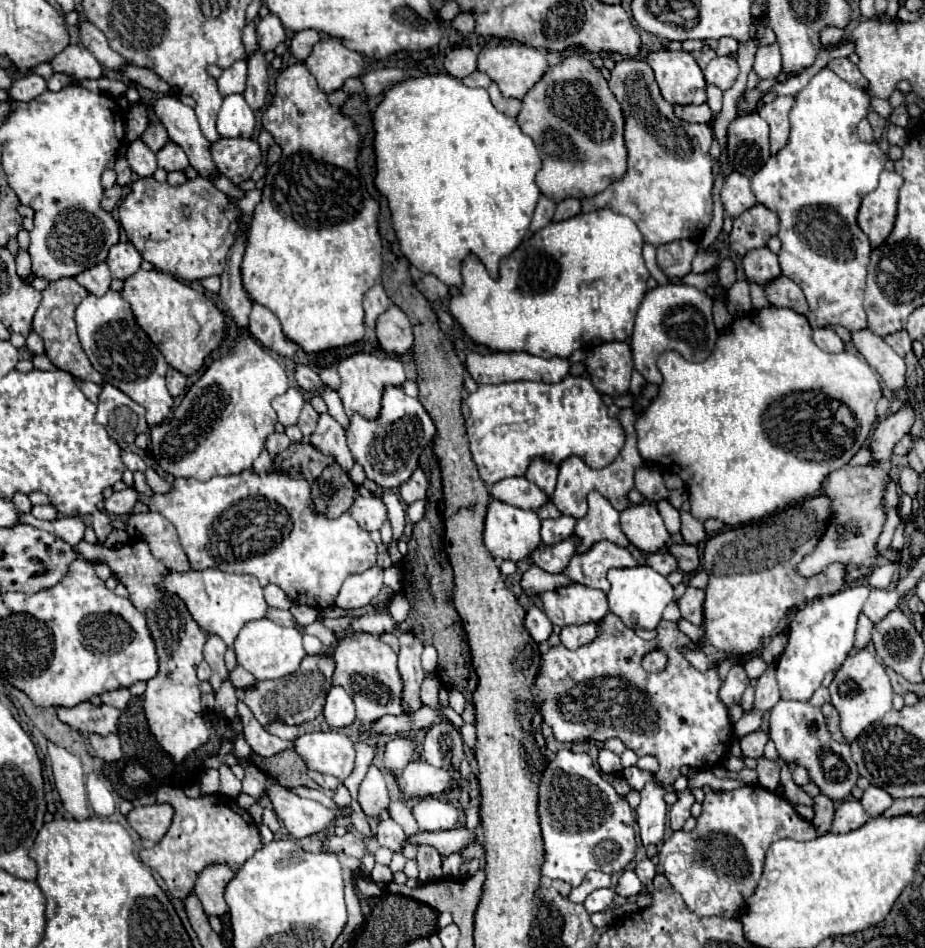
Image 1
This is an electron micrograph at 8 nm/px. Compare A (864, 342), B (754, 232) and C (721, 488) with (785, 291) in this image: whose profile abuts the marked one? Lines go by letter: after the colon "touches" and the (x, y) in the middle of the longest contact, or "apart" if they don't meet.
A: apart
B: apart
C: touches (790, 309)

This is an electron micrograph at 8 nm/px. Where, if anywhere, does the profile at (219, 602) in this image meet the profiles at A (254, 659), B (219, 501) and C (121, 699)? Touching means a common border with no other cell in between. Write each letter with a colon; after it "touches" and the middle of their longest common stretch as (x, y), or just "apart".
A: touches (243, 625)
B: touches (230, 572)
C: apart

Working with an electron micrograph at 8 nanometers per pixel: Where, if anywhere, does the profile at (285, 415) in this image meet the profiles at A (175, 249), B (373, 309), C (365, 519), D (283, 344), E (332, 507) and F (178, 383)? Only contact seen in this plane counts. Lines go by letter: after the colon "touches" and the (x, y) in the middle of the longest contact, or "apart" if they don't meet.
A: apart
B: apart
C: apart
D: apart
E: apart
F: apart

